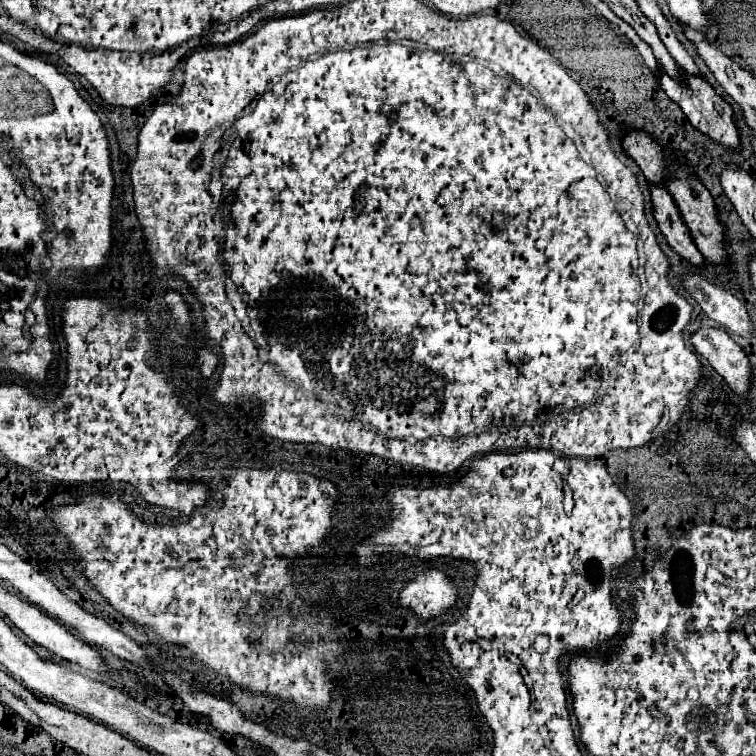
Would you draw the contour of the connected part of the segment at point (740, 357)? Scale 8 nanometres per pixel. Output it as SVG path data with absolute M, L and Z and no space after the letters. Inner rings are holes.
M699 327L691 335L691 343L699 355L703 355L709 365L727 381L727 385L739 393L747 395L751 367L745 351L719 327Z

